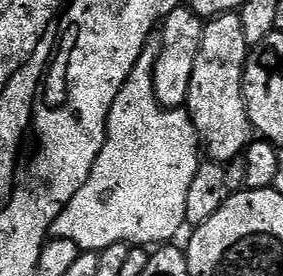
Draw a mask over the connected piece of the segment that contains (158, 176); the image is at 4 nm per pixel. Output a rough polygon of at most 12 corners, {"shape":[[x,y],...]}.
{"shape":[[152,34],[50,235],[98,254],[185,228],[191,115],[157,98]]}

